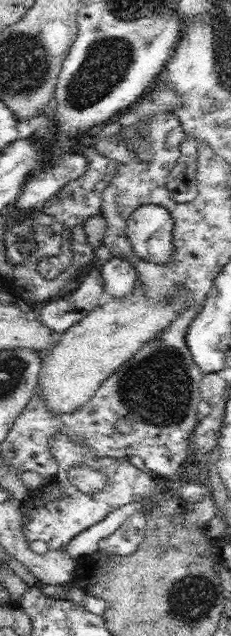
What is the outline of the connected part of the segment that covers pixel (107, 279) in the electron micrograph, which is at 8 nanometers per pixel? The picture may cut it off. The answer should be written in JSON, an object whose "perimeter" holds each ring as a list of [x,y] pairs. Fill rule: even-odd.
{"perimeter":[[[112,255],[107,263],[99,264],[99,270],[106,298],[127,297],[138,281],[135,266],[122,257]]]}

